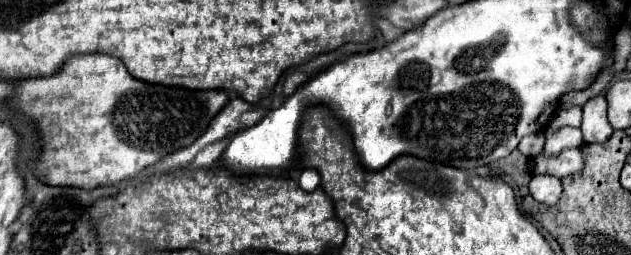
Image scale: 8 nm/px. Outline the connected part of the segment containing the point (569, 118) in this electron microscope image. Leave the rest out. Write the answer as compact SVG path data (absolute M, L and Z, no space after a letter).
M573 106L569 110L559 108L559 112L555 112L555 116L549 120L547 130L555 132L555 130L561 130L563 126L577 126L581 116L583 116L583 108L581 106Z

